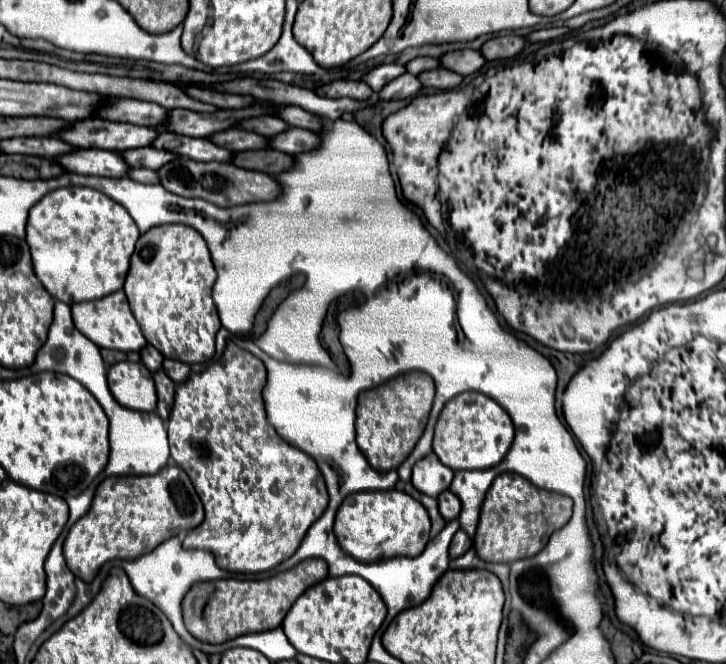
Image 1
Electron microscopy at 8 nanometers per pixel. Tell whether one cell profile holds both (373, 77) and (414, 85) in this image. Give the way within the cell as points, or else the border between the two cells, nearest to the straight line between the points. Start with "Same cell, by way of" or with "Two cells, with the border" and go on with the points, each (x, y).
Two cells, with the border (377, 96), (386, 85), (389, 85), (392, 81), (395, 81), (397, 78), (399, 78), (399, 76), (408, 73)

